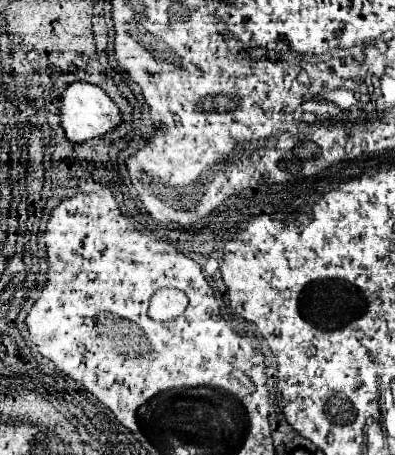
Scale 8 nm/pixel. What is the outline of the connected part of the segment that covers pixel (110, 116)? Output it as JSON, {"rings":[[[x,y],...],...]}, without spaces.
{"rings":[[[77,81],[67,85],[65,91],[59,95],[59,123],[69,141],[87,141],[105,135],[107,131],[117,127],[121,123],[121,113],[101,87]]]}

